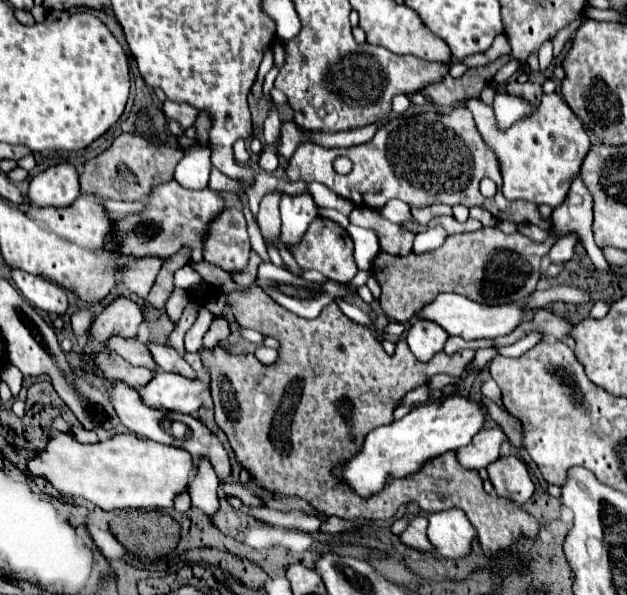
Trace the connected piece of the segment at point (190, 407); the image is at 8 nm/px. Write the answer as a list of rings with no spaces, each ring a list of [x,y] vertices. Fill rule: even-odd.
[[[159,371],[145,387],[139,387],[141,401],[151,409],[173,411],[173,413],[195,413],[201,405],[201,391],[205,385],[201,381],[191,381],[175,373]]]

